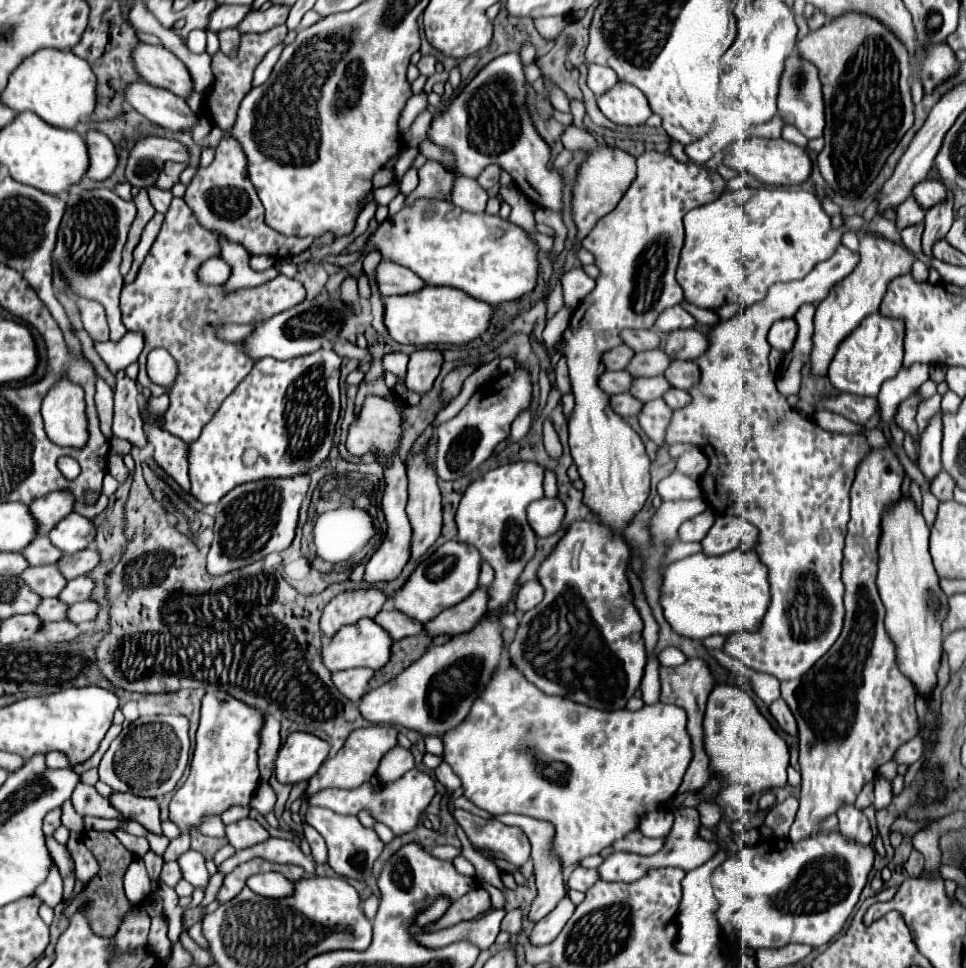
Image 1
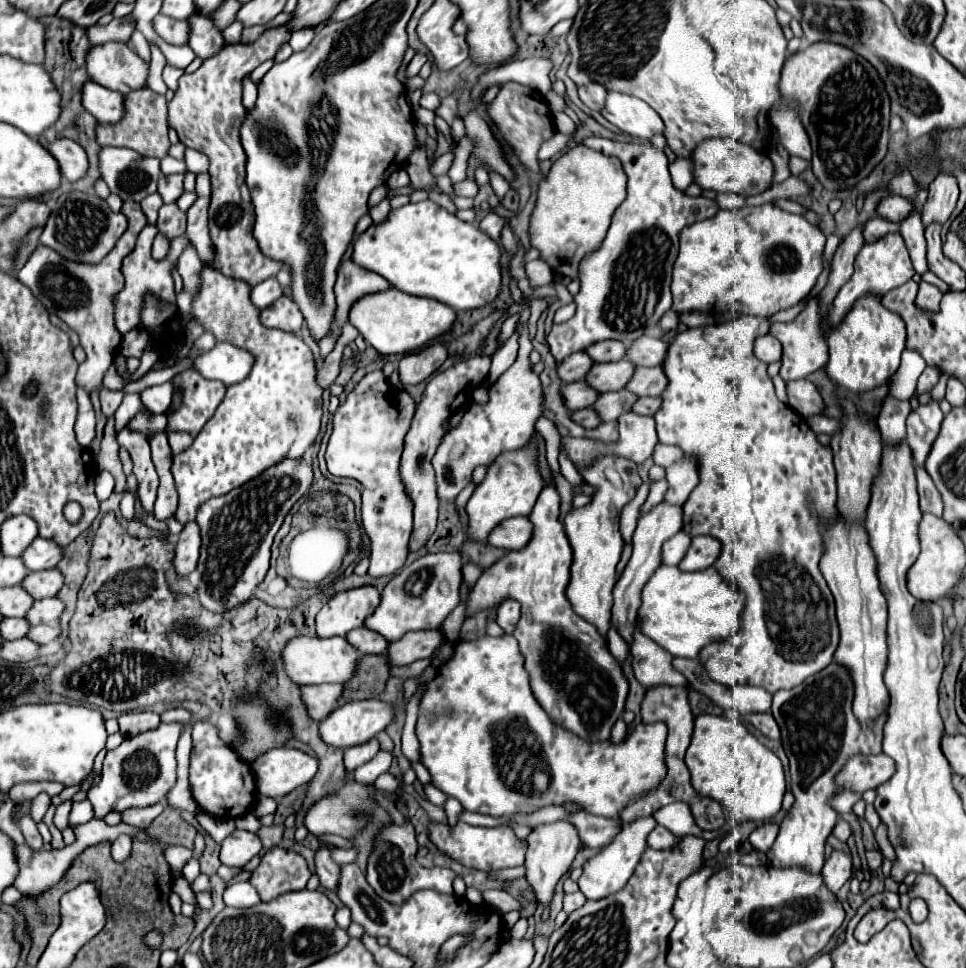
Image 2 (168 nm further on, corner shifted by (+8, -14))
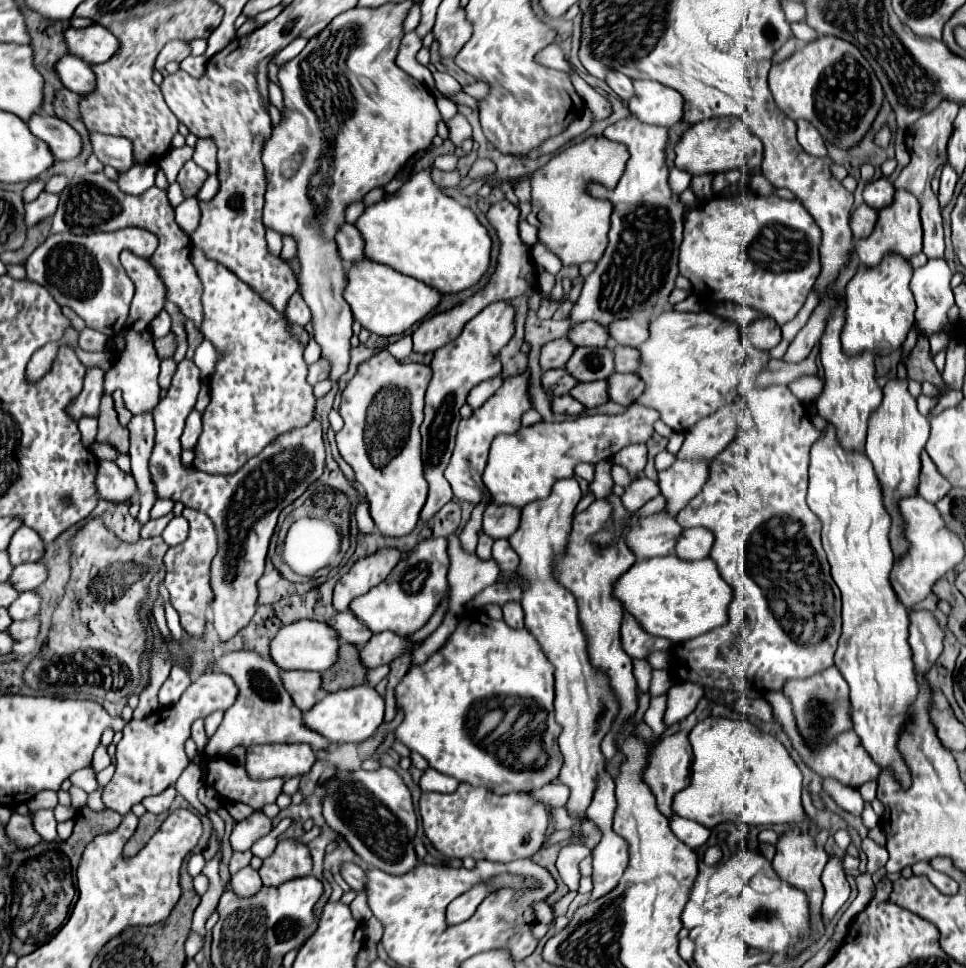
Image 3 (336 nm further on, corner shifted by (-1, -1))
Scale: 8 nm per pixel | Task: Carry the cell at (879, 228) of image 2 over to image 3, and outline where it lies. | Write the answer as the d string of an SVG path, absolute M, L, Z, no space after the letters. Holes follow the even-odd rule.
M861 204L859 208L855 208L851 212L851 232L853 232L853 238L859 240L859 238L865 238L867 234L871 234L871 230L875 228L875 222L877 222L877 212L867 206L867 204Z

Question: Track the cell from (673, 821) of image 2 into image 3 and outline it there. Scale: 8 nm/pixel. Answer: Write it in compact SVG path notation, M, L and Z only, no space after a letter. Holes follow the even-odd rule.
M705 718L689 732L689 742L695 756L691 766L691 784L673 800L673 810L679 816L695 820L707 828L737 820L747 824L793 824L799 830L813 828L801 806L801 770L775 736L763 734L749 720Z

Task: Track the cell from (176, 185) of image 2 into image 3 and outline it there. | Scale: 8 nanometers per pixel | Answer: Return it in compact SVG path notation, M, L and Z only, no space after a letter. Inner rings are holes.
M193 160L185 162L185 166L181 168L181 172L179 172L179 176L177 176L177 182L179 182L181 190L183 190L183 196L185 196L185 198L197 196L199 188L201 188L203 182L207 180L207 176L209 176L209 174L203 172Z

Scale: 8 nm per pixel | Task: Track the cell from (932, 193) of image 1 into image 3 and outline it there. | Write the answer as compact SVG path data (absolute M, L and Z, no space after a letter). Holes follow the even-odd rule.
M887 178L867 182L863 190L863 200L875 210L881 210L893 202L893 184Z

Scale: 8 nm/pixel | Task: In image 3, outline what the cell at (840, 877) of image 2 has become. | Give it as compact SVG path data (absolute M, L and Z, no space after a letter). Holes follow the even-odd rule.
M833 856L825 870L823 870L823 886L825 886L825 900L823 900L823 910L821 910L821 916L829 922L835 912L847 902L849 898L849 882L845 880L845 872L843 872L843 866L841 866L841 858L839 856Z

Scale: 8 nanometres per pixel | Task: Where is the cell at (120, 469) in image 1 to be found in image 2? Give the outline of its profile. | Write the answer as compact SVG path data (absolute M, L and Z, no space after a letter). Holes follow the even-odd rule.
M114 417L108 419L106 429L104 429L104 439L102 439L102 449L96 455L96 463L100 469L106 469L114 475L114 493L124 493L126 491L126 475L122 471L122 463L118 459L118 443L116 443L116 429L114 429Z

